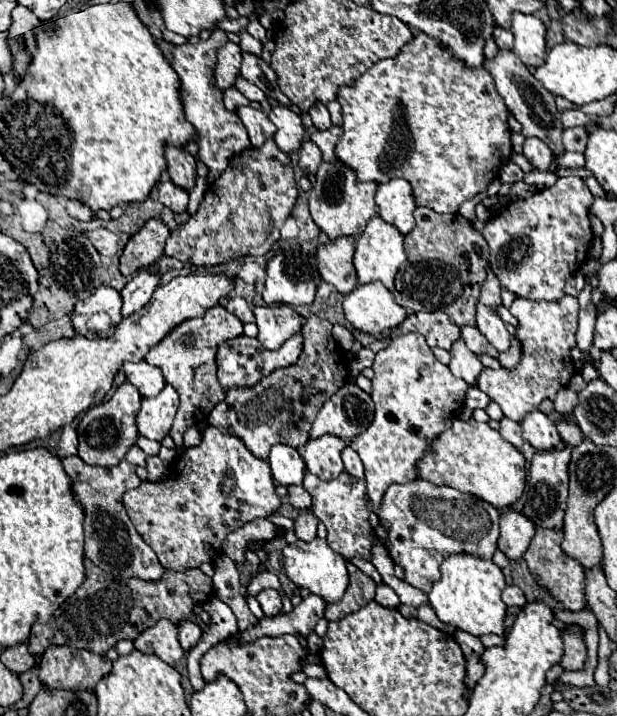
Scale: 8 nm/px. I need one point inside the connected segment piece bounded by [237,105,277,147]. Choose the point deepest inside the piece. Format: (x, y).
(259, 126)

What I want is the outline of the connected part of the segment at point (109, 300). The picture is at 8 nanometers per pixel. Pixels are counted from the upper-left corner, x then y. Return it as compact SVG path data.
M101 285L93 295L89 295L87 299L83 299L83 301L79 301L75 305L73 317L71 317L75 333L87 335L87 337L95 337L95 333L87 329L87 321L91 319L91 315L101 313L101 311L111 317L113 325L121 323L121 319L123 319L121 307L123 307L121 293L117 289L113 289L111 285Z

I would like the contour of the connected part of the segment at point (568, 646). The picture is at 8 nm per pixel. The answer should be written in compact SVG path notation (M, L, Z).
M565 631L565 655L561 659L561 665L567 669L567 671L577 671L577 669L583 669L583 663L585 663L585 653L587 653L587 647L583 643L583 637L573 631Z

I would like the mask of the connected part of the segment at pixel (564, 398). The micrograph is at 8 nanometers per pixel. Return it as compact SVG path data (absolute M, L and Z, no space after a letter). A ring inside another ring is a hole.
M563 387L555 397L555 411L569 417L573 413L573 407L577 405L577 393L571 387Z

